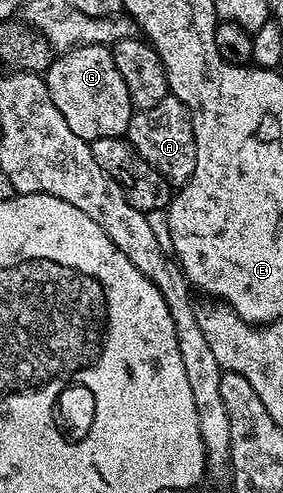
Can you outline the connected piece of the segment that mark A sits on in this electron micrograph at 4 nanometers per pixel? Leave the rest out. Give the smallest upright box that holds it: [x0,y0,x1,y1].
[125,93,197,189]

